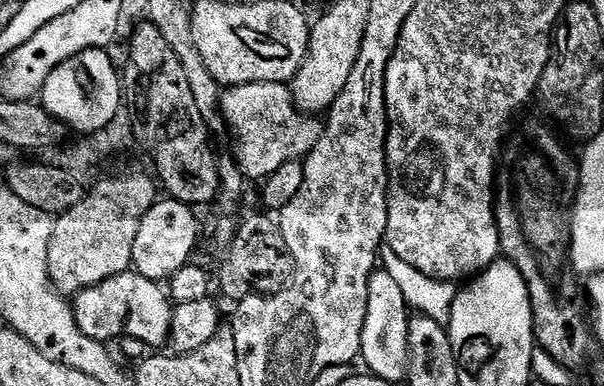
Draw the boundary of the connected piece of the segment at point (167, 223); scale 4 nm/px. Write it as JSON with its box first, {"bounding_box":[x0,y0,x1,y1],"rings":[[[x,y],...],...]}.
{"bounding_box":[132,199,198,283],"rings":[[[173,199],[154,202],[136,231],[136,243],[132,246],[133,272],[159,283],[169,282],[180,267],[191,264],[194,248],[198,245],[198,217],[191,206]]]}

